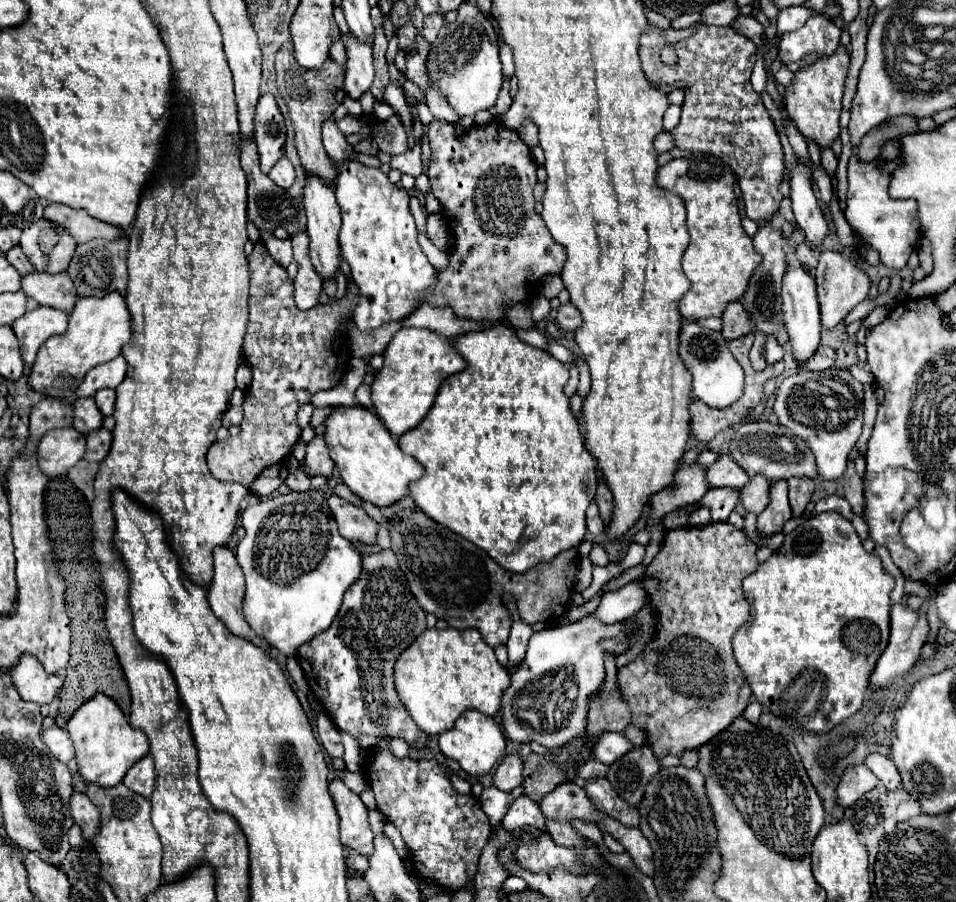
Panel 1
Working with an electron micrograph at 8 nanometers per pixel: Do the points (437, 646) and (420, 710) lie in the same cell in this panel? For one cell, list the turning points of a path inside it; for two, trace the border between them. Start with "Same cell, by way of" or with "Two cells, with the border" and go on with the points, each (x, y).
Same cell, by way of (438, 680)

